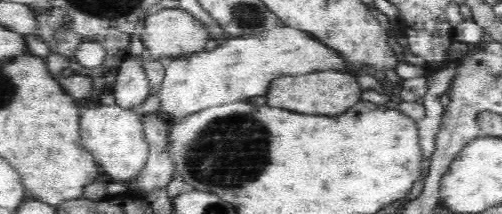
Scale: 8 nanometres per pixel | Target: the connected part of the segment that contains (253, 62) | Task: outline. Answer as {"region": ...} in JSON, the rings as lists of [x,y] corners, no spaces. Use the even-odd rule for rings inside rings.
{"region":[[[279,24],[259,34],[231,37],[212,51],[171,59],[157,96],[164,112],[181,118],[210,106],[265,95],[270,80],[277,76],[327,69],[344,71],[349,62],[347,55],[321,42],[308,30]]]}

